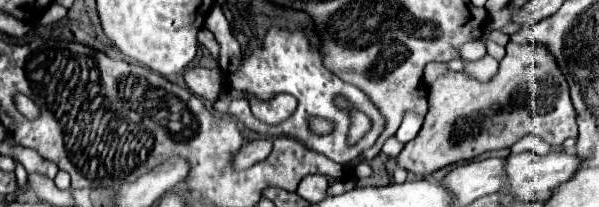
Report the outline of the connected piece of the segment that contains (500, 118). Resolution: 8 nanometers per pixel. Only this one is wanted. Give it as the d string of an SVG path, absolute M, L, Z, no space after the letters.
M506 44L506 56L500 62L500 68L496 76L488 82L480 82L464 72L448 72L442 80L438 80L428 96L430 108L426 114L426 122L420 128L418 136L410 140L404 150L398 154L396 164L410 172L412 176L428 176L444 166L450 166L454 162L472 160L484 152L510 148L514 142L518 142L524 134L536 134L542 140L546 140L552 148L560 148L566 138L578 136L576 126L576 112L570 100L570 90L566 84L566 78L562 76L558 62L554 62L552 52L542 44Z

